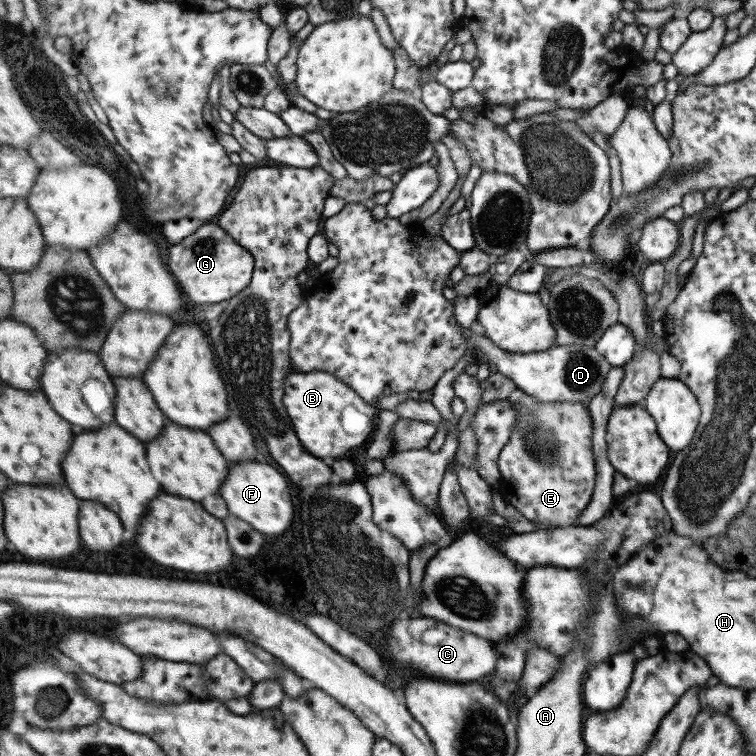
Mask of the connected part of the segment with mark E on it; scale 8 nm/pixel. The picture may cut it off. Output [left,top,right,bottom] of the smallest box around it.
[499,391,597,528]

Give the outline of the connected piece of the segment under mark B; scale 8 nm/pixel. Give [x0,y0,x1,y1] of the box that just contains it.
[285,372,378,461]

